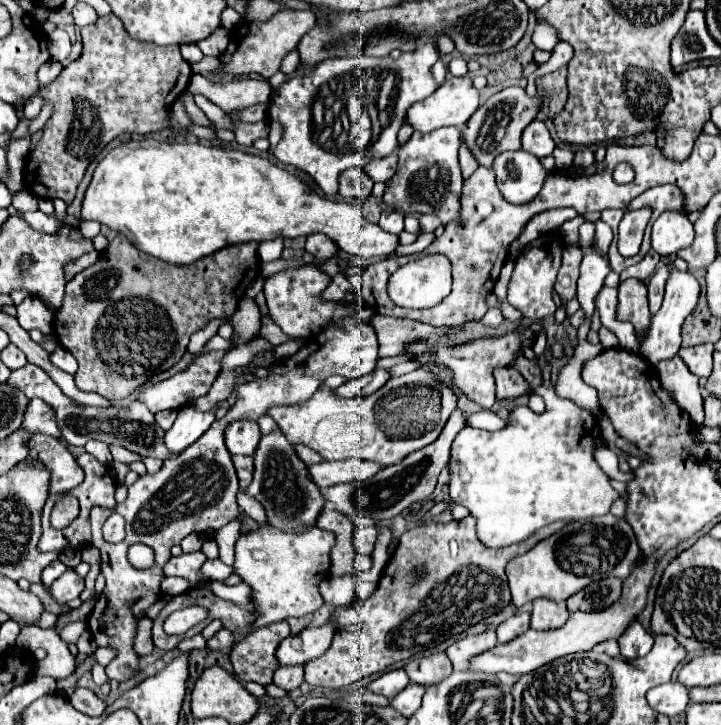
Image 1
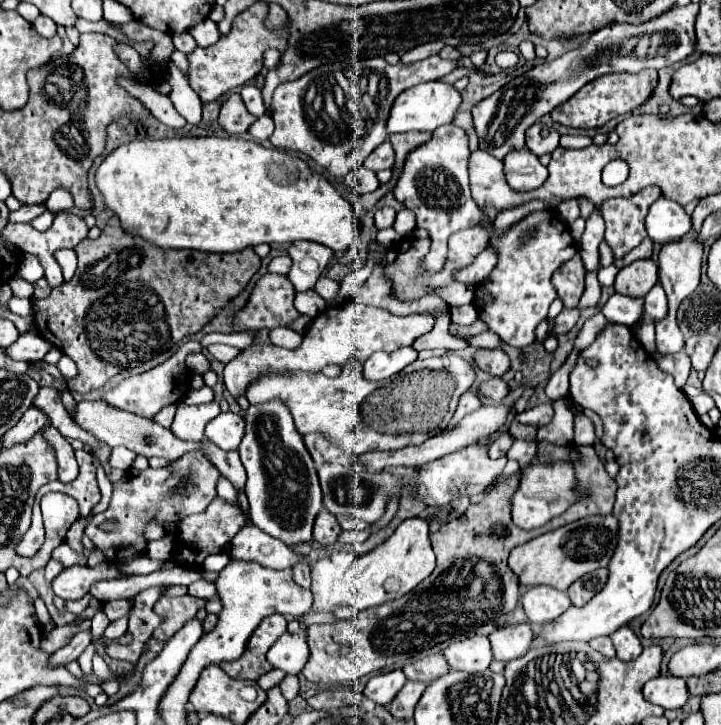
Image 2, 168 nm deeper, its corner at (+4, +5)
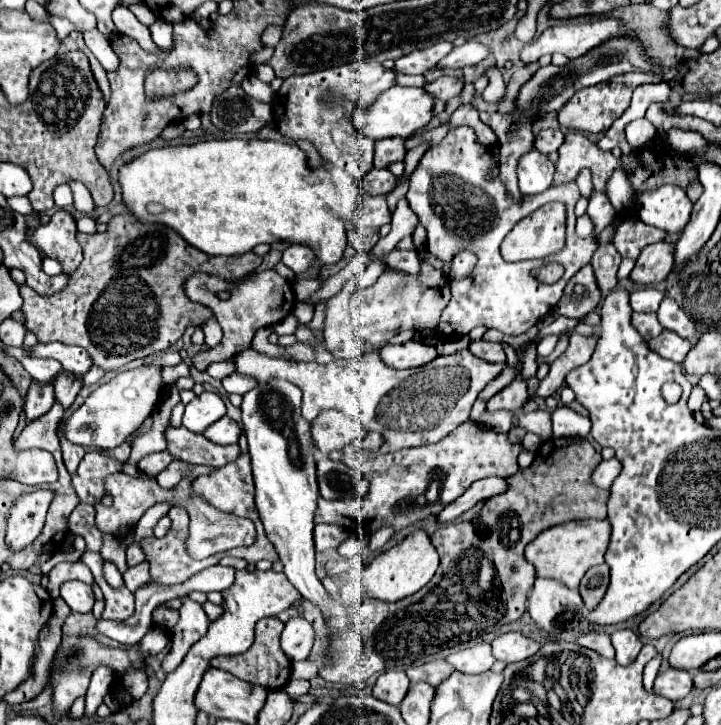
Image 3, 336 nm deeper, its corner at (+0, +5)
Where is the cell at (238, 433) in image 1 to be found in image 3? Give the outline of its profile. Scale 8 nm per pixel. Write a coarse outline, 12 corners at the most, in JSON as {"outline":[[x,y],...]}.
{"outline":[[230,416],[208,426],[204,436],[222,446],[238,444],[240,426]]}

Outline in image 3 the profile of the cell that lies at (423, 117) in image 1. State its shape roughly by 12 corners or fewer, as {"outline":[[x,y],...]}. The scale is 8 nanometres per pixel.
{"outline":[[392,86],[352,120],[374,140],[408,138],[434,118],[424,88]]}

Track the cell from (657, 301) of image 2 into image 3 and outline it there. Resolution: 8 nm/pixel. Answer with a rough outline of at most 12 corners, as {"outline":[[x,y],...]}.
{"outline":[[672,298],[660,302],[662,328],[692,340],[694,322]]}

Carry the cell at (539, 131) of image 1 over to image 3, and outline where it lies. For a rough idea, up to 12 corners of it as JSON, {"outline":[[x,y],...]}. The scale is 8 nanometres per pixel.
{"outline":[[542,130],[534,148],[542,154],[556,152],[564,142],[562,130]]}

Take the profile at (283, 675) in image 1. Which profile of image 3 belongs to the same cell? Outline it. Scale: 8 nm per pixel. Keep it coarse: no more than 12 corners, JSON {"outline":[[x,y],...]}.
{"outline":[[300,616],[286,624],[280,646],[292,662],[310,656],[314,630]]}

